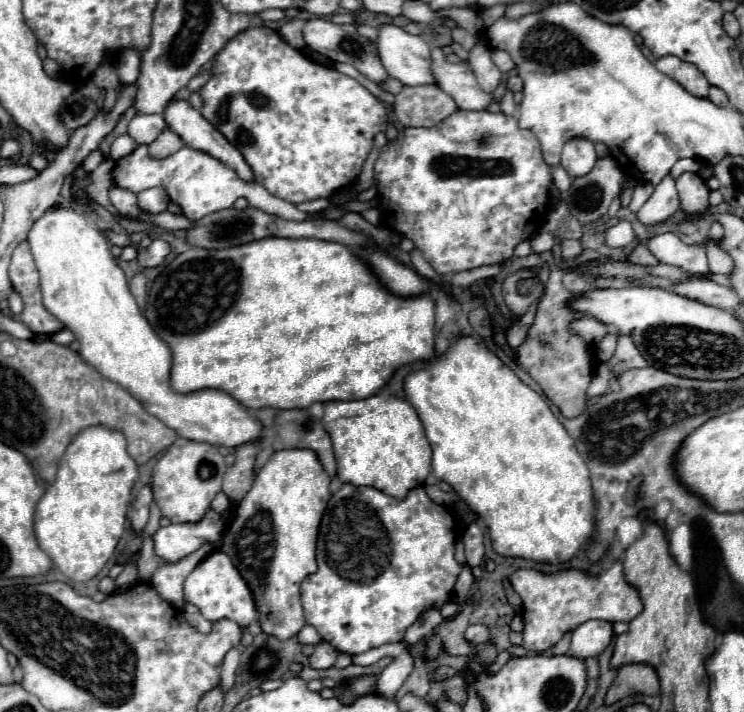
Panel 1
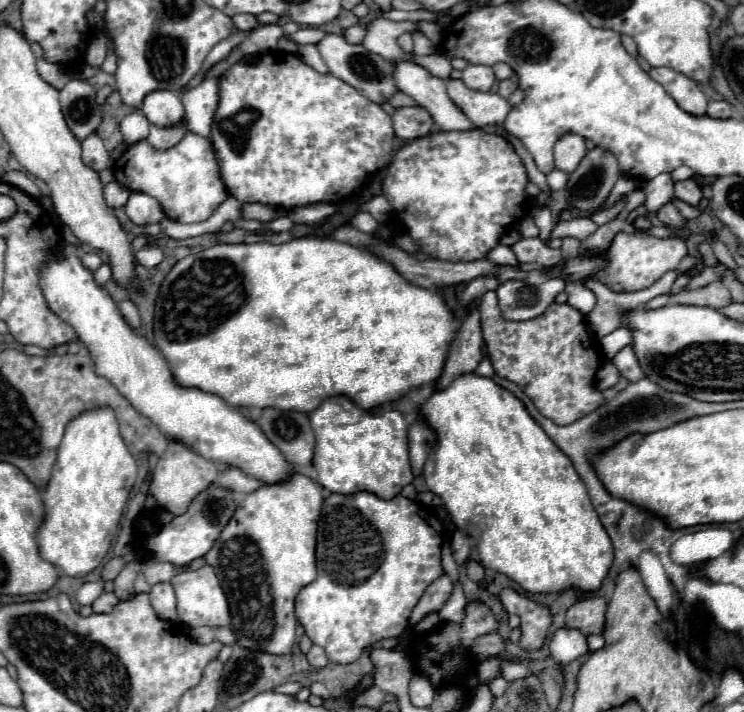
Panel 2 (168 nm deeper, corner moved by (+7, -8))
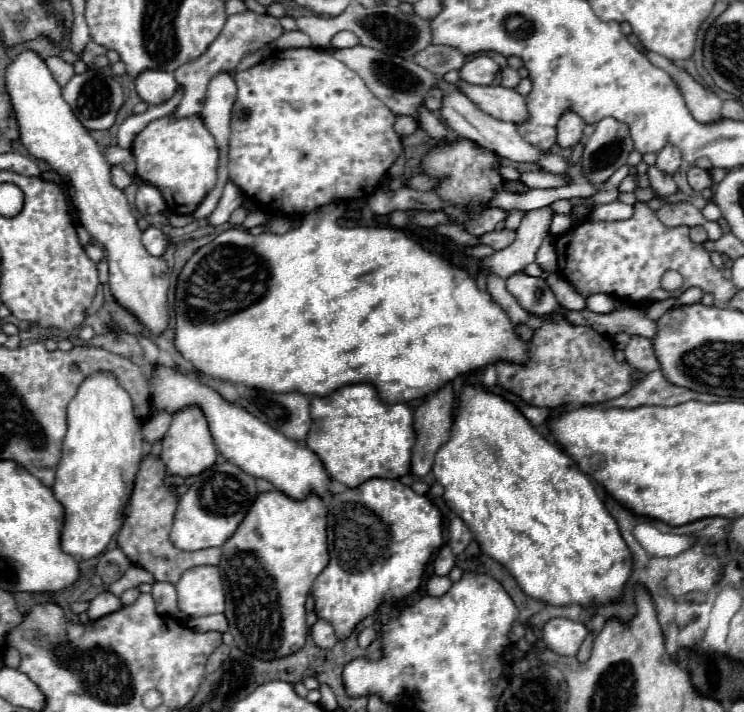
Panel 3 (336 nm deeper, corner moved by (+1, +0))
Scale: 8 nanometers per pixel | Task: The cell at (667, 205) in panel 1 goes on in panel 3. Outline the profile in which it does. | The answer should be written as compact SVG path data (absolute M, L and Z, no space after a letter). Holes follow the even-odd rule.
M666 145L666 147L662 147L662 151L658 151L658 161L656 161L656 165L662 169L662 171L666 171L666 173L674 173L678 167L680 167L680 163L682 163L682 157L680 157L680 151L678 151L678 147L674 147L674 145Z

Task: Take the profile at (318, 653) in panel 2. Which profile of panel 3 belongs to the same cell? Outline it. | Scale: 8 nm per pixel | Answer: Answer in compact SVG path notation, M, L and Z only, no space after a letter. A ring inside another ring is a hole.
M318 619L318 621L310 627L310 633L312 633L312 639L316 641L316 645L322 647L322 649L330 649L330 647L334 647L334 643L336 643L334 627L332 627L330 623L326 623L324 619Z

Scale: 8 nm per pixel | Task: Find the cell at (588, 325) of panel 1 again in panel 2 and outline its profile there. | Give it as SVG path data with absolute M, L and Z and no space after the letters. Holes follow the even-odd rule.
M686 255L684 259L682 259L682 263L680 263L680 267L676 267L676 269L672 269L672 271L668 271L660 281L656 281L652 287L648 287L648 289L640 289L640 291L632 291L632 293L616 293L616 291L612 291L610 287L606 287L604 283L600 283L600 281L596 281L596 279L590 279L590 281L586 281L586 287L588 289L592 289L594 293L596 293L596 299L598 299L598 303L596 303L596 307L586 315L586 325L588 325L588 331L596 337L596 339L602 339L604 335L608 335L608 333L612 333L614 329L618 329L620 325L622 325L622 315L626 313L626 311L630 311L630 309L638 309L638 307L644 307L650 299L654 299L654 297L658 297L658 295L668 295L670 293L670 289L672 289L672 283L676 281L676 277L678 275L682 275L682 273L686 273L686 271L690 271L692 267L694 267L694 263L696 263L696 257L692 257L692 255Z

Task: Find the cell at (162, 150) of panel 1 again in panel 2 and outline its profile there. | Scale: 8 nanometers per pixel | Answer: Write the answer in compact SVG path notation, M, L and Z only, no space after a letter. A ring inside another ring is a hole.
M176 125L176 127L150 127L150 135L148 135L148 143L160 151L166 151L168 147L174 147L176 143L180 143L180 139L188 133L186 125Z

